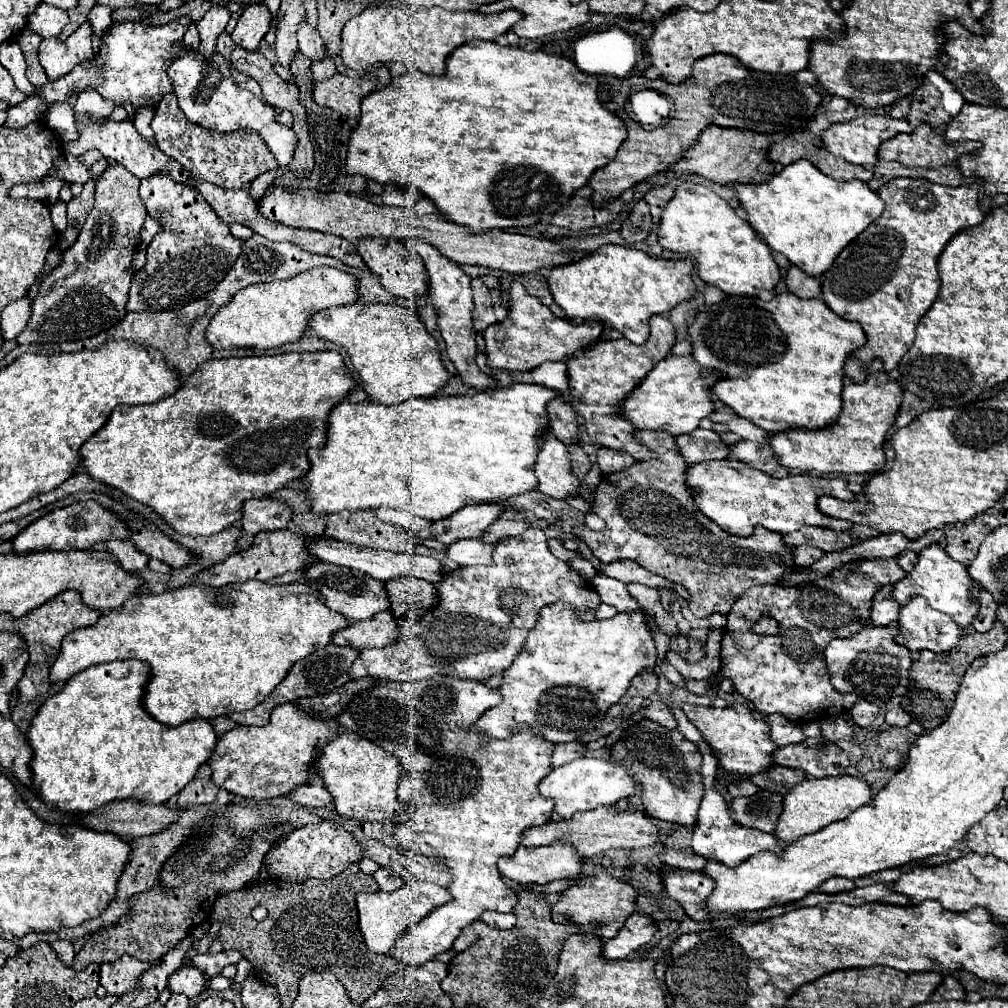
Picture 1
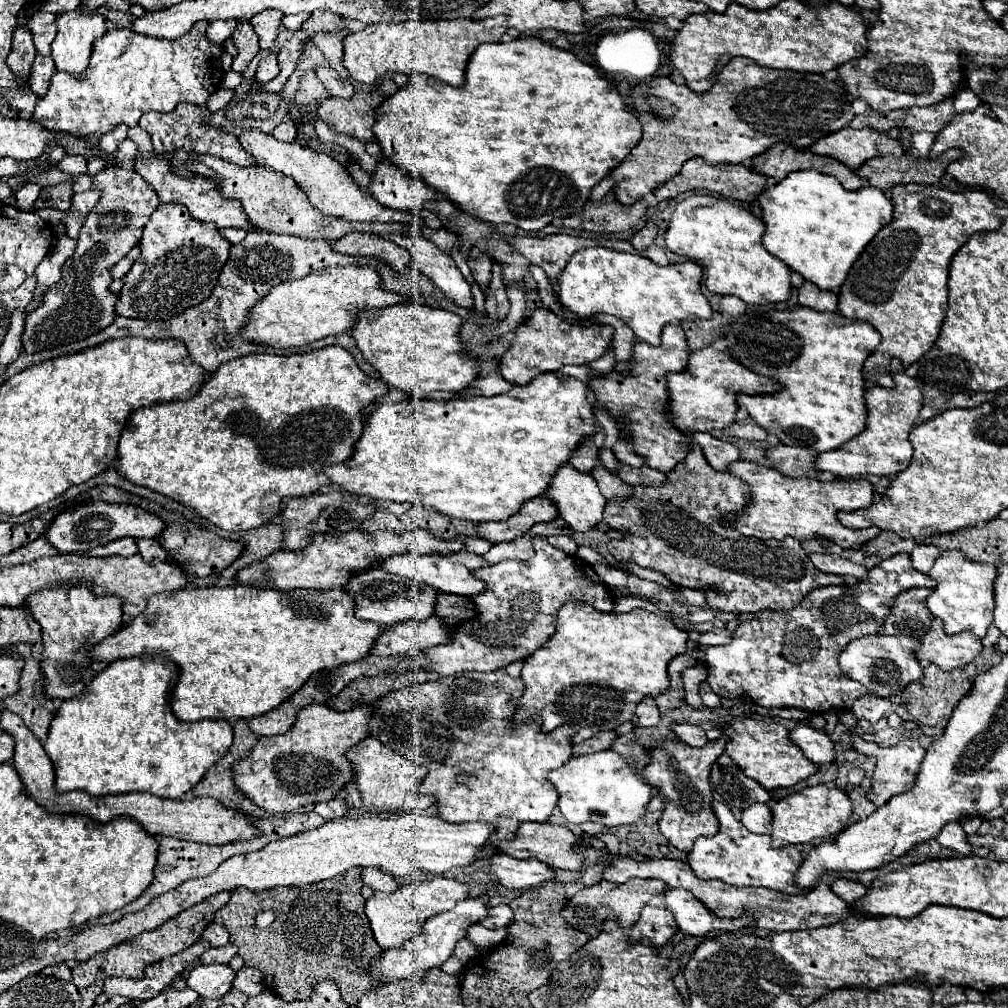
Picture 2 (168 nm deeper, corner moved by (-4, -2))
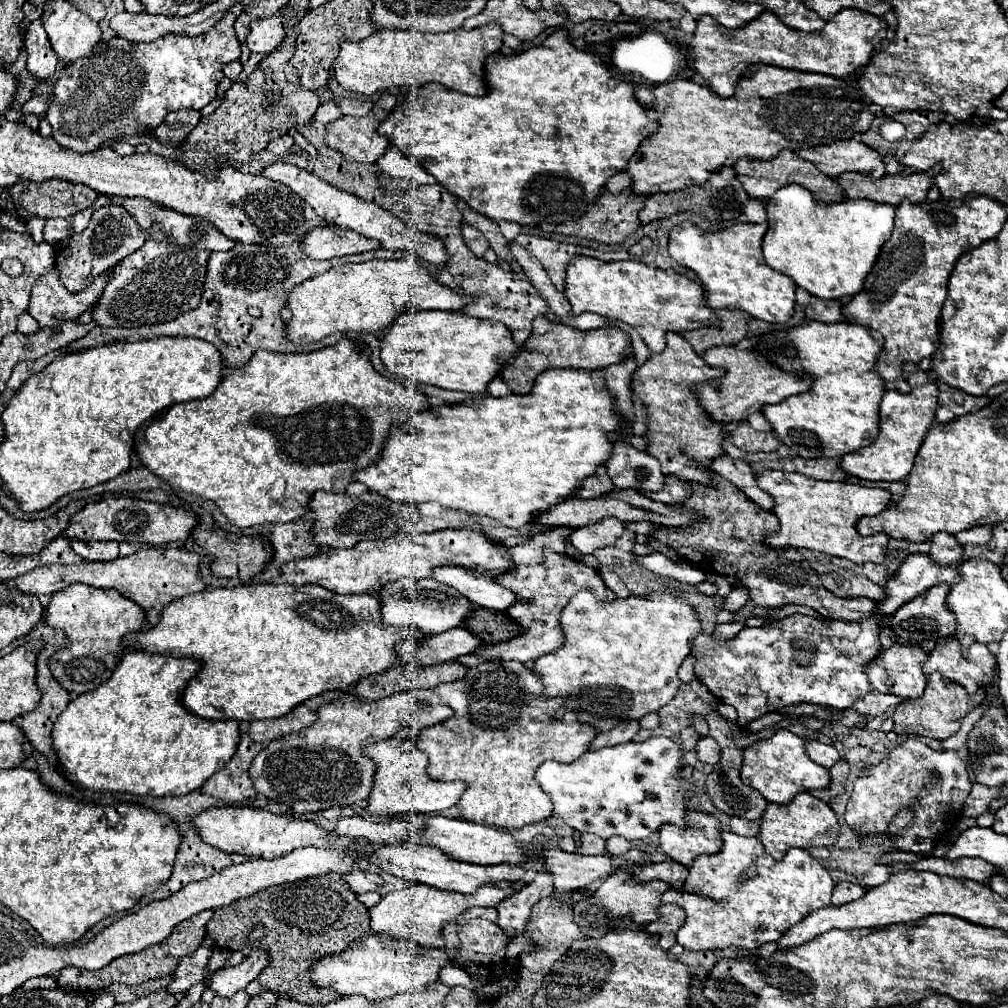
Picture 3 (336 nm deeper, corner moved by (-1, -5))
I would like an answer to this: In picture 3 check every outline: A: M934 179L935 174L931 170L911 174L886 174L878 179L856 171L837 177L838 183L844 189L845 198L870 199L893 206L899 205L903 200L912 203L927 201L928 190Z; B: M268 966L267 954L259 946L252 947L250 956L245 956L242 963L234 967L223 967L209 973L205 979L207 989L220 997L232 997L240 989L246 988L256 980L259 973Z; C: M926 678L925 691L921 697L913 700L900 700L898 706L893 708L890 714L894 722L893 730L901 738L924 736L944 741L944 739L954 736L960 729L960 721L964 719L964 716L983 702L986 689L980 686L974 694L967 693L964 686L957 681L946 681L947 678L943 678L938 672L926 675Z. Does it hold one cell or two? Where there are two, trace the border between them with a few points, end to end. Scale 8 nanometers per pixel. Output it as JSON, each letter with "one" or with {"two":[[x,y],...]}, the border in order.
{"A":"one","B":"one","C":"one"}

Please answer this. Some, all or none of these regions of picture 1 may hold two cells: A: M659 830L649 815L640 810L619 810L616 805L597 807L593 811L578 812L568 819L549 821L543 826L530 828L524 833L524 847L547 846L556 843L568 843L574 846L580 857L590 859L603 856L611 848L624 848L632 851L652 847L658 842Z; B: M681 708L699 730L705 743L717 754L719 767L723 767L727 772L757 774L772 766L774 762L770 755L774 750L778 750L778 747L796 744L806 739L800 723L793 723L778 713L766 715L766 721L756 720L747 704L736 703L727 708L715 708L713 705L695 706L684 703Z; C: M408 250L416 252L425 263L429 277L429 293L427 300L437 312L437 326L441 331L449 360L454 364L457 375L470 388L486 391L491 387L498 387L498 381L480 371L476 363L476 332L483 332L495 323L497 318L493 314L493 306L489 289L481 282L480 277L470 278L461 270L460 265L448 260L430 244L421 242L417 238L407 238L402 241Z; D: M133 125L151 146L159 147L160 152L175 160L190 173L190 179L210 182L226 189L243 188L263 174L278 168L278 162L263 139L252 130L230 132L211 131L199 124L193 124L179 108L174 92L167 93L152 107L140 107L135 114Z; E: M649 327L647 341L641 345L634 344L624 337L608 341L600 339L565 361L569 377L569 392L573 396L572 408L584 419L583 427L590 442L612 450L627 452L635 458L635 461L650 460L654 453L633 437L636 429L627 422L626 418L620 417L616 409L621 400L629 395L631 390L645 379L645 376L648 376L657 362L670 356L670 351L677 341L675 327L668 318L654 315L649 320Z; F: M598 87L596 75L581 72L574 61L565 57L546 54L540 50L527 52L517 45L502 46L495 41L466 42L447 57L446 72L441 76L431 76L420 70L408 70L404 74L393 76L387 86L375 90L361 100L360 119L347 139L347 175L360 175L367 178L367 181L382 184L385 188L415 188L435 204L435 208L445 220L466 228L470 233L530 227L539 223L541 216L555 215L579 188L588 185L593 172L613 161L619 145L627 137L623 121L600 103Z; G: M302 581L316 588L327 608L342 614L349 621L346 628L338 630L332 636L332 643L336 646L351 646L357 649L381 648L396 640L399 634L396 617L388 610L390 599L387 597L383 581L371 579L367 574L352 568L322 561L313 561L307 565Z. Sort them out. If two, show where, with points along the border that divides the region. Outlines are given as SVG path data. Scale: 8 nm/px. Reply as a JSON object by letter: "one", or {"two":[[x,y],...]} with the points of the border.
{"A":"one","B":{"two":[[766,720],[769,726],[768,737],[778,746]]},"C":{"two":[[472,278],[470,280],[473,301],[471,319],[472,326],[476,331]]},"D":{"two":[[153,108],[149,125],[157,145]]},"E":"one","F":"one","G":{"two":[[387,609],[377,611],[367,619],[349,621]]}}

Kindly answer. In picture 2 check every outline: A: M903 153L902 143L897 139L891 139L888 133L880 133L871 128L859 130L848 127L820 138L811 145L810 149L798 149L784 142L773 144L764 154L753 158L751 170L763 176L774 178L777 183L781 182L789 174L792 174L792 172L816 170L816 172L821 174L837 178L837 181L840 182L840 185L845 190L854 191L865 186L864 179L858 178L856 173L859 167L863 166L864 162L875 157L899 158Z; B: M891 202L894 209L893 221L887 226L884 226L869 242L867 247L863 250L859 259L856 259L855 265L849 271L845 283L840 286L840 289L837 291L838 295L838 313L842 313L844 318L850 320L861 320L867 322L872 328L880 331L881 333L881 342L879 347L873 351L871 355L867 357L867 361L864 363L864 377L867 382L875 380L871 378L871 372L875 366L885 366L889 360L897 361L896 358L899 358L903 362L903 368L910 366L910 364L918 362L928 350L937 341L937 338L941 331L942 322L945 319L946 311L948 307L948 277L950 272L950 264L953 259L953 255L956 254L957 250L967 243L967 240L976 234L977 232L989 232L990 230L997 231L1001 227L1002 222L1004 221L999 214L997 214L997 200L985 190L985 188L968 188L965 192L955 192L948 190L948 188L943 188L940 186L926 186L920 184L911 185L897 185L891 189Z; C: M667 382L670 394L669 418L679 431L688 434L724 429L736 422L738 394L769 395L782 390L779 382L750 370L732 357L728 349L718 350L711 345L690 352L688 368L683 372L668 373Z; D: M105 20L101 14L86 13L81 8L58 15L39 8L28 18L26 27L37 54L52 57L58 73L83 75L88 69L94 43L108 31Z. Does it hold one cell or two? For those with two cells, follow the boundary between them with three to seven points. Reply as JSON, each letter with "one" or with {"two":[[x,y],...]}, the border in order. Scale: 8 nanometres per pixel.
{"A":{"two":[[809,149],[818,155],[837,159],[855,171]]},"B":"one","C":"one","D":{"two":[[56,15],[54,19],[56,33],[51,42],[50,55]]}}

